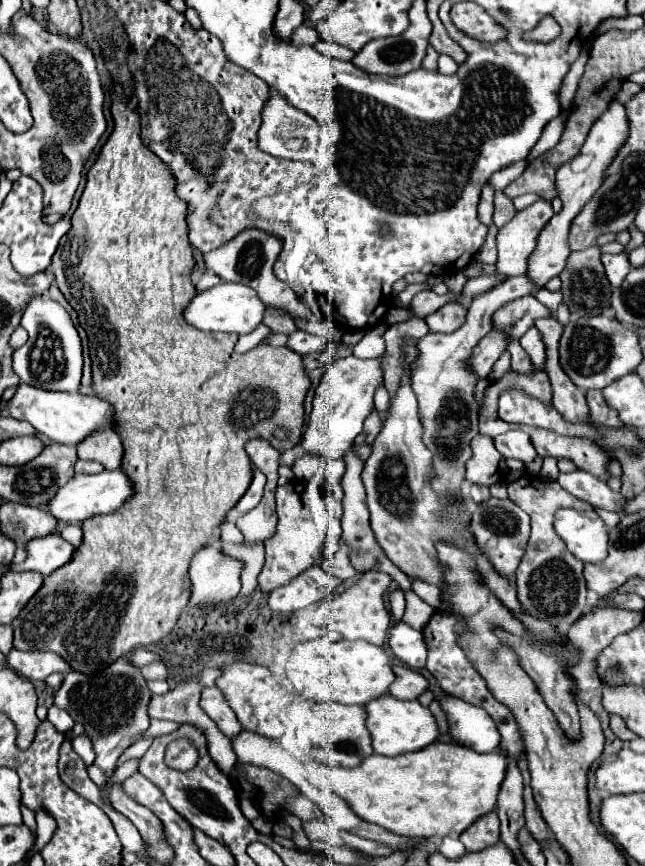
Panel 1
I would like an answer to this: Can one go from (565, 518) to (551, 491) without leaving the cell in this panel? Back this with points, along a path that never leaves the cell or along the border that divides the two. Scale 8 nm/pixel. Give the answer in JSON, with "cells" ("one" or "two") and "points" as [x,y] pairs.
{"cells":"two","points":[[585,564],[568,551],[566,544],[560,539],[560,536],[556,535],[553,522],[555,512],[561,508],[575,510],[592,509]]}

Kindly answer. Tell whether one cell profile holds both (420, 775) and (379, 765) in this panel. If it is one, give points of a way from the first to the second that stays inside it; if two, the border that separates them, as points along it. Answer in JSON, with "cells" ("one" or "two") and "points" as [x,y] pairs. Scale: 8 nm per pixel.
{"cells":"one","points":[[406,774]]}

